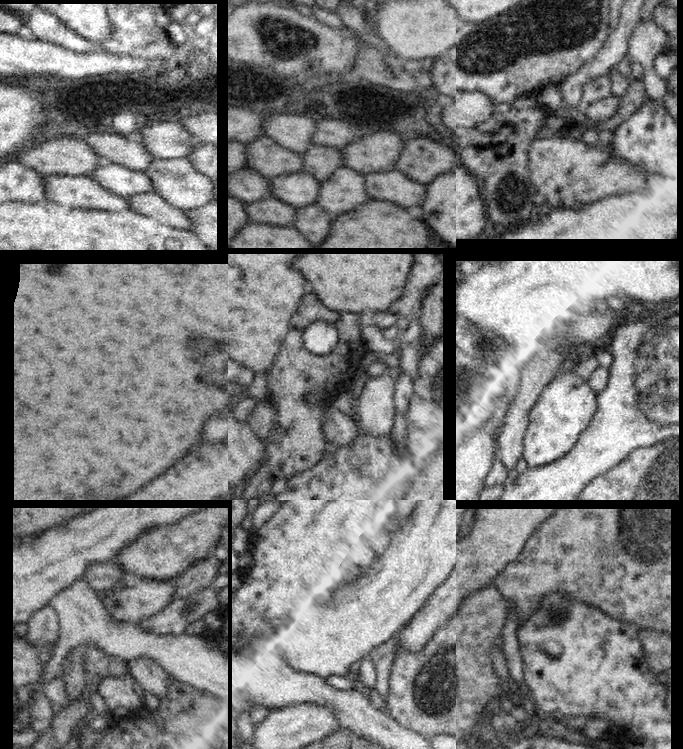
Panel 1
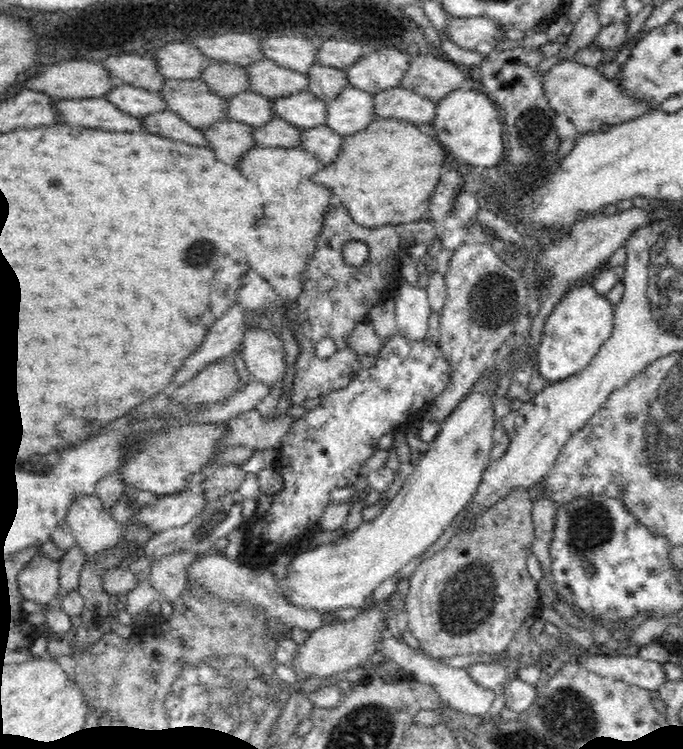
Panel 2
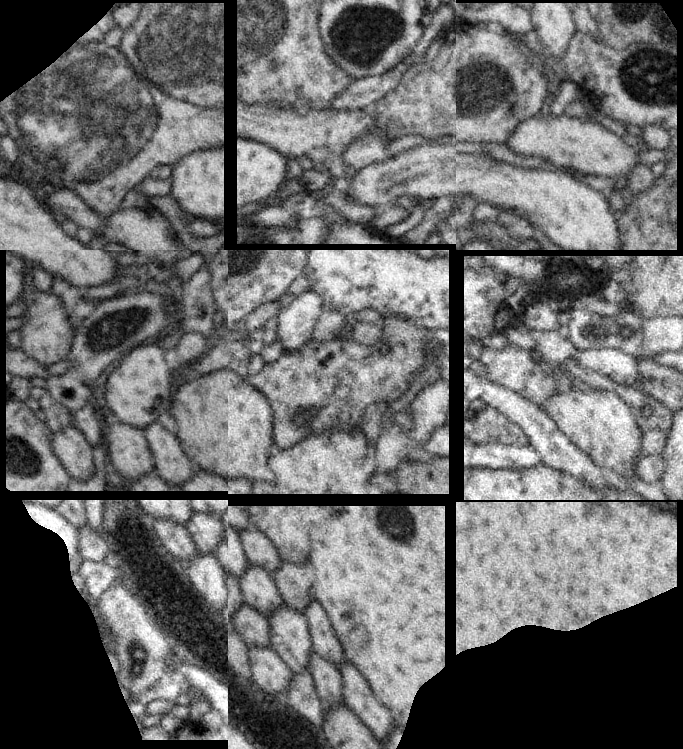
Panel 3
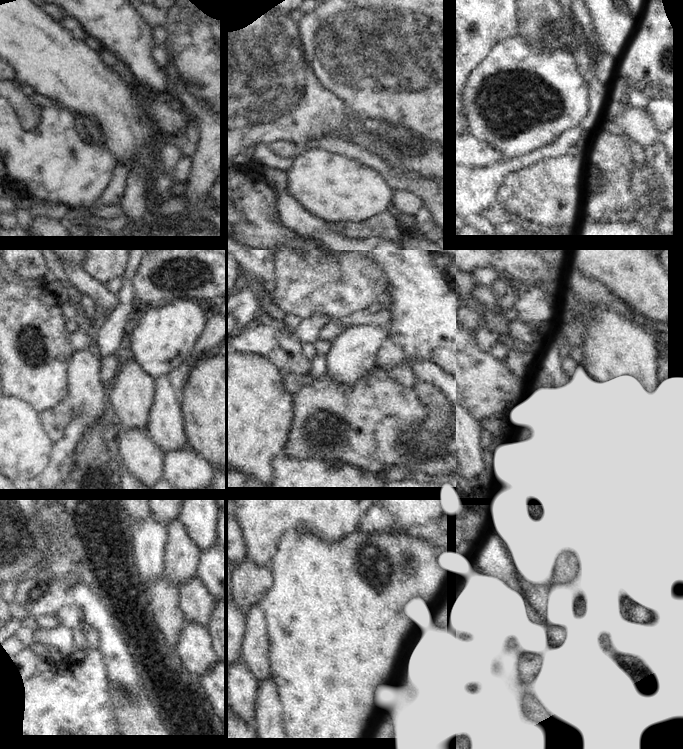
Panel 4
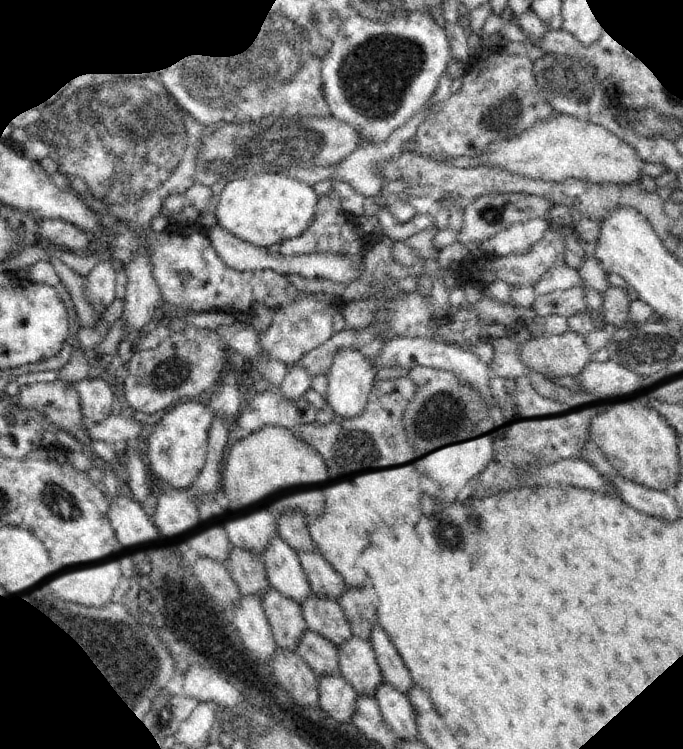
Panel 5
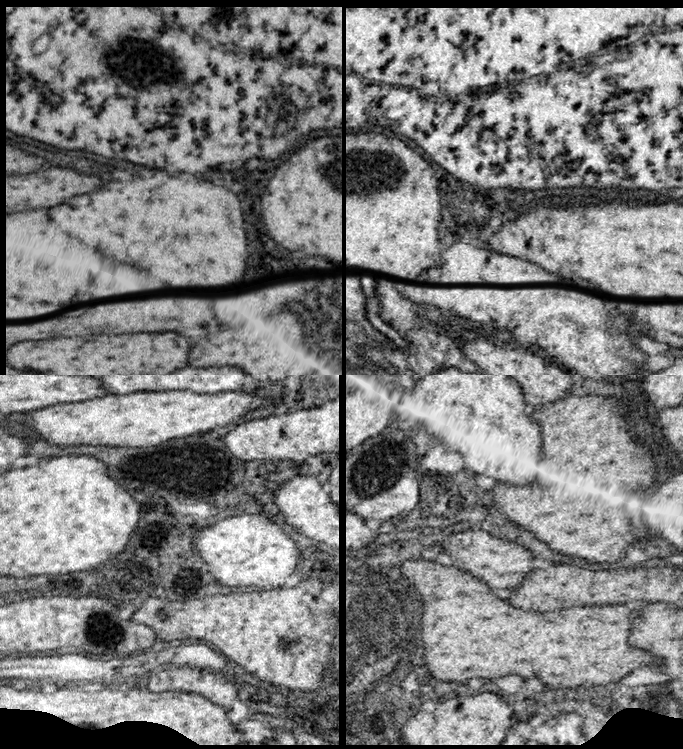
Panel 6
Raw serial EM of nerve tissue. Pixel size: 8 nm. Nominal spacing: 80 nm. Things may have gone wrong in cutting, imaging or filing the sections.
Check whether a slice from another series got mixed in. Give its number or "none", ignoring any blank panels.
6

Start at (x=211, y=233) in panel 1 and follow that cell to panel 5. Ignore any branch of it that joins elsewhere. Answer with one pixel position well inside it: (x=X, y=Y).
(x=360, y=604)

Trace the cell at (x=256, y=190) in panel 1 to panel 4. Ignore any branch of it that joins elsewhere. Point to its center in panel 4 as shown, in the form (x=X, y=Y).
(x=216, y=570)

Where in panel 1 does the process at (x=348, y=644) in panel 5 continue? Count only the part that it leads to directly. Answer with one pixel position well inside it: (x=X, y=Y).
(x=176, y=180)

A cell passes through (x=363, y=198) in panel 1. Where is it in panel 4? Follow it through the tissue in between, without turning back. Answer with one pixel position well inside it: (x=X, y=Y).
(x=185, y=468)

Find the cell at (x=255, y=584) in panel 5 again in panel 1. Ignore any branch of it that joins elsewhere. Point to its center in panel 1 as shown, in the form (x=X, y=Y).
(x=321, y=161)

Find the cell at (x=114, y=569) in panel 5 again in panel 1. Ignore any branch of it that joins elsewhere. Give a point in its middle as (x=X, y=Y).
(x=425, y=26)

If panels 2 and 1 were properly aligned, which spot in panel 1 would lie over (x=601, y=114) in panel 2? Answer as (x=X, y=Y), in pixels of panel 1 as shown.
(x=578, y=193)

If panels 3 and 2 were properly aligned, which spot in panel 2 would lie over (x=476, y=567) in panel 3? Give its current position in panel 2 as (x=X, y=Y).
(x=112, y=279)

